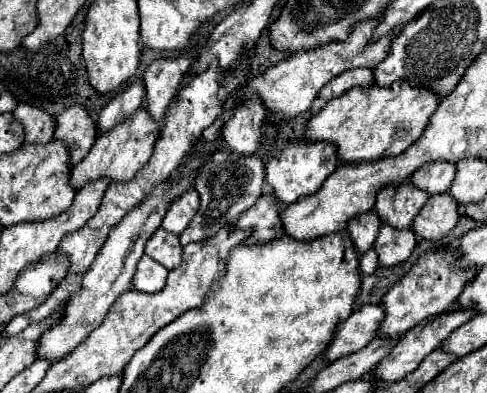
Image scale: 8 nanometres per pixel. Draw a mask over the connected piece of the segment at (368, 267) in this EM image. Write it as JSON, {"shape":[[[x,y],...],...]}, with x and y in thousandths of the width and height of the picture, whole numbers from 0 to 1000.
{"shape":[[[756,636],[739,651],[739,697],[743,702],[756,702],[772,687],[772,641],[768,636]]]}

